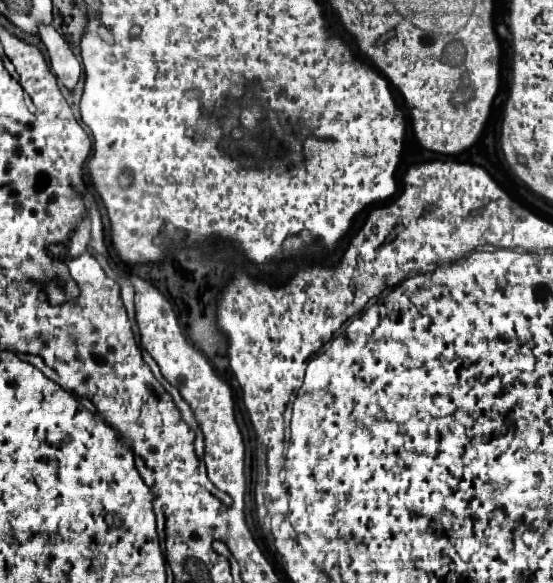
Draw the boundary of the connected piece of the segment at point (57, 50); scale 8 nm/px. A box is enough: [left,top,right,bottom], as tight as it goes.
[40,26,82,90]

